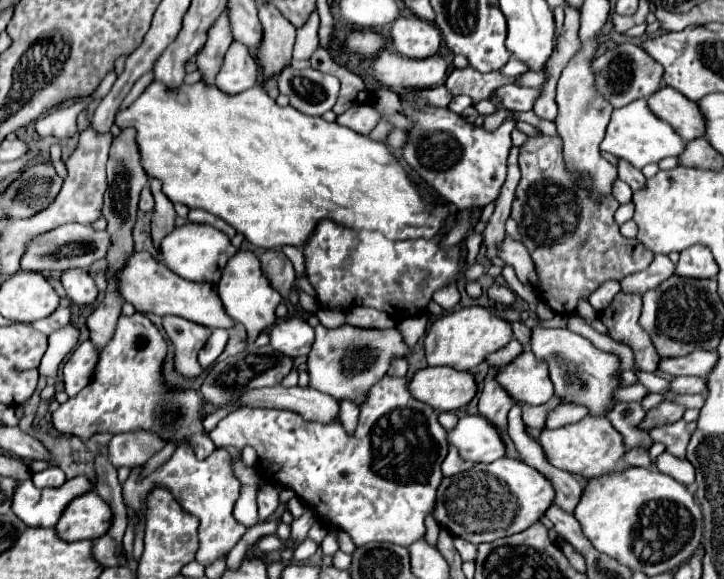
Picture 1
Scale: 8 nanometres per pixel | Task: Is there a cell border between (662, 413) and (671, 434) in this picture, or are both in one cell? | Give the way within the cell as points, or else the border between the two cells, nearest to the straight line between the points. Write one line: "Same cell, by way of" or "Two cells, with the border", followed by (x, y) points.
Two cells, with the border (648, 435), (650, 434), (650, 431), (654, 430), (655, 428), (660, 428), (665, 426), (665, 424), (672, 424), (676, 421), (683, 420)

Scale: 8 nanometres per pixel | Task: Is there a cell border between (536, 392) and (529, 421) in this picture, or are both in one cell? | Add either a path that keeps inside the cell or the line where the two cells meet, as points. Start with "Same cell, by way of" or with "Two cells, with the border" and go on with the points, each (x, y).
Two cells, with the border (517, 403), (526, 402), (529, 406), (542, 406), (544, 403), (549, 402), (549, 400), (553, 396), (555, 396)

